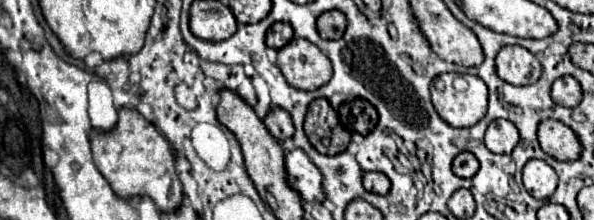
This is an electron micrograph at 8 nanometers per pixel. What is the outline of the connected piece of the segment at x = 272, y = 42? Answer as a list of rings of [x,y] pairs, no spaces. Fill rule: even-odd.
[[[274,23],[266,33],[266,45],[274,49],[282,49],[292,37],[294,37],[294,31],[288,23]]]

